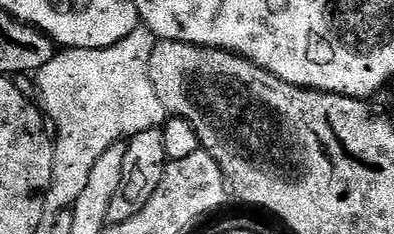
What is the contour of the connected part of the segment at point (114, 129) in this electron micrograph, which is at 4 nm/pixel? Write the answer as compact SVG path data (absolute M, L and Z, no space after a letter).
M138 29L115 46L102 51L58 50L51 61L43 65L43 69L36 71L37 91L41 94L39 111L51 128L53 140L53 176L49 181L49 190L45 192L46 216L52 217L72 208L95 161L99 161L99 157L107 153L107 149L158 126L157 118L162 118L163 112L160 106L155 105L155 96L147 77L147 65L154 46L154 36L148 30Z

